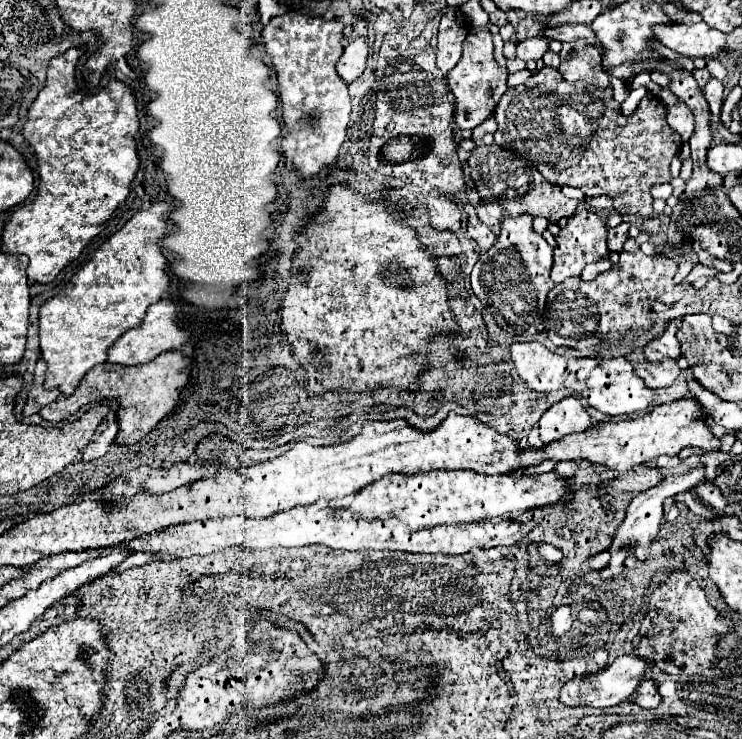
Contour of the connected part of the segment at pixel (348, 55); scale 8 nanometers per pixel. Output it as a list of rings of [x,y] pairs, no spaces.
[[[357,37],[355,41],[351,41],[345,47],[345,51],[343,51],[343,55],[341,55],[339,63],[337,63],[339,77],[345,83],[355,81],[365,69],[365,59],[367,59],[367,41],[363,37]]]

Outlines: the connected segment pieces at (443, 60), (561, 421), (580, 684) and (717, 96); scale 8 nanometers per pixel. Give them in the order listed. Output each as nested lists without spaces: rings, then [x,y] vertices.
[[[449,7],[439,23],[436,52],[437,67],[447,75],[461,57],[461,43],[469,33],[467,19],[459,7]]]
[[[571,395],[553,403],[539,419],[539,431],[543,443],[561,439],[563,433],[585,431],[591,425],[593,425],[591,417],[585,411],[585,407]]]
[[[621,655],[617,657],[607,669],[603,669],[597,675],[581,675],[573,677],[561,687],[561,703],[565,705],[591,705],[591,707],[609,707],[609,705],[619,705],[621,701],[633,697],[633,693],[639,689],[643,677],[647,671],[655,667],[655,661],[641,659],[637,655]]]
[[[711,77],[705,83],[703,93],[705,93],[705,99],[709,103],[709,109],[713,113],[713,119],[717,119],[719,117],[719,111],[721,111],[721,103],[723,103],[723,83],[717,81],[715,77]]]

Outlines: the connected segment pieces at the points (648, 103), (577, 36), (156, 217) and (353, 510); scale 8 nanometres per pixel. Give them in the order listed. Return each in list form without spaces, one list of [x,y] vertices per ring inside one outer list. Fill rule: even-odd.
[[[543,67],[539,73],[531,75],[531,77],[527,79],[527,83],[519,85],[519,87],[511,87],[511,89],[505,91],[505,95],[501,97],[501,101],[499,101],[497,109],[495,109],[495,121],[497,121],[499,127],[497,127],[497,131],[495,131],[493,137],[495,137],[495,143],[501,145],[503,149],[511,149],[513,153],[519,153],[521,157],[525,157],[527,161],[531,161],[531,163],[539,169],[539,173],[541,173],[549,183],[561,185],[561,187],[563,187],[563,185],[579,187],[587,197],[609,195],[609,197],[617,199],[619,207],[623,207],[623,209],[617,209],[619,213],[623,213],[623,215],[629,215],[629,213],[631,213],[631,215],[639,215],[639,217],[651,217],[651,213],[653,213],[653,209],[651,209],[653,197],[651,197],[649,189],[651,189],[653,185],[657,185],[657,183],[667,183],[667,181],[671,179],[669,163],[671,163],[671,159],[679,153],[679,147],[681,147],[681,143],[683,143],[683,141],[681,141],[681,135],[669,127],[669,123],[667,123],[667,119],[665,119],[665,111],[667,111],[665,105],[663,105],[659,99],[655,99],[655,95],[645,95],[645,97],[641,99],[639,107],[633,111],[633,115],[631,115],[631,117],[625,117],[625,115],[621,113],[621,103],[617,103],[617,101],[613,99],[613,89],[611,89],[611,87],[599,89],[599,87],[593,87],[593,85],[585,85],[583,81],[569,83],[569,81],[565,81],[565,79],[561,77],[561,73],[559,73],[557,69],[553,69],[553,67]]]
[[[561,25],[561,27],[549,27],[545,33],[545,37],[549,39],[557,39],[561,43],[569,43],[569,41],[585,41],[589,45],[599,45],[595,33],[589,29],[589,25]]]
[[[159,201],[151,205],[145,211],[135,213],[115,235],[111,235],[87,261],[85,267],[81,267],[71,281],[63,287],[61,293],[57,293],[53,299],[49,299],[39,313],[39,339],[41,339],[41,357],[47,363],[47,375],[45,375],[45,389],[57,387],[63,395],[71,395],[83,375],[95,367],[97,363],[107,361],[109,347],[129,329],[137,327],[145,311],[151,303],[157,303],[163,293],[169,289],[169,263],[161,253],[161,241],[167,233],[167,219],[169,219],[169,205],[165,201]]]
[[[429,471],[419,475],[385,475],[381,481],[375,481],[375,485],[365,485],[365,489],[357,491],[353,495],[351,505],[335,509],[335,513],[341,513],[341,517],[397,517],[411,529],[429,527],[429,525],[471,525],[493,517],[513,517],[515,513],[521,513],[525,509],[543,507],[549,503],[555,503],[565,497],[569,491],[569,483],[563,477],[557,477],[553,471],[545,473],[545,481],[533,479],[527,475],[515,477],[511,473],[501,475],[479,475],[473,471]]]

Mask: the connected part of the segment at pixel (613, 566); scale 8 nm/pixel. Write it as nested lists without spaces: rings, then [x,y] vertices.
[[[697,467],[697,469],[693,469],[693,471],[689,471],[689,473],[683,473],[683,475],[679,475],[679,473],[667,475],[659,485],[655,485],[655,487],[651,487],[651,489],[647,489],[647,491],[641,491],[637,497],[633,497],[633,501],[631,501],[629,507],[627,507],[625,521],[623,521],[621,527],[617,529],[617,535],[615,535],[611,547],[609,547],[609,551],[611,551],[611,561],[609,561],[609,565],[601,571],[601,579],[609,579],[609,577],[617,575],[617,573],[623,569],[623,559],[627,557],[625,547],[629,547],[629,545],[633,547],[631,553],[633,553],[635,557],[647,559],[647,557],[649,557],[647,545],[655,539],[655,535],[657,535],[657,531],[659,531],[659,525],[661,525],[659,515],[663,513],[663,503],[665,503],[669,497],[673,497],[673,495],[677,495],[677,493],[685,493],[685,491],[689,491],[689,489],[693,489],[693,487],[697,487],[699,483],[705,483],[705,481],[707,481],[705,469],[703,469],[703,467]]]

